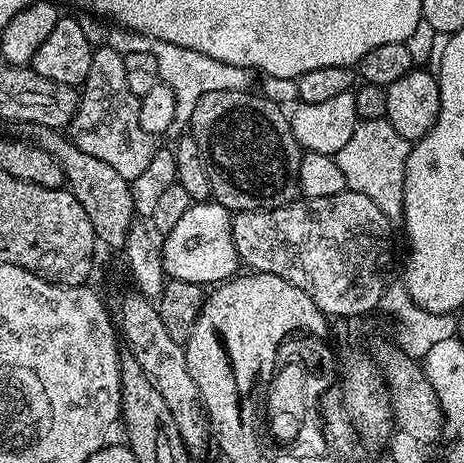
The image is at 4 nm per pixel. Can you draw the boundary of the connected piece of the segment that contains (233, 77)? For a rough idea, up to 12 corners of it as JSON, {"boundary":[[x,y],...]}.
{"boundary":[[117,25],[109,45],[152,53],[160,82],[177,97],[178,128],[206,93],[250,90],[251,67]]}

